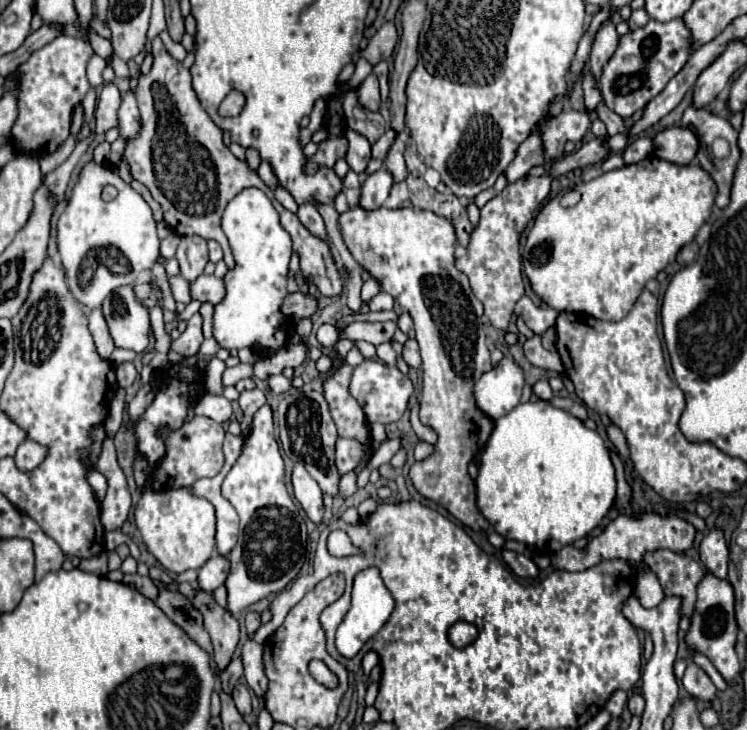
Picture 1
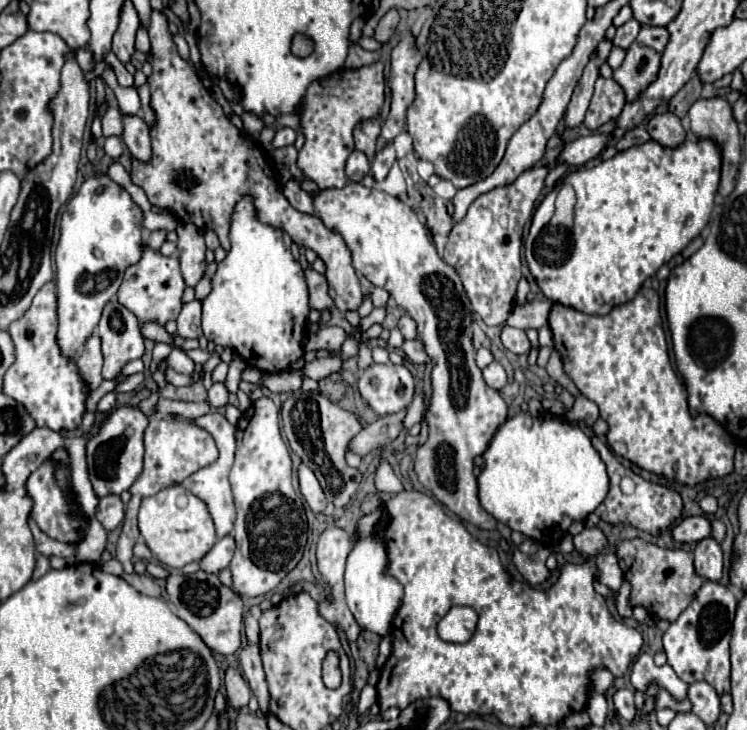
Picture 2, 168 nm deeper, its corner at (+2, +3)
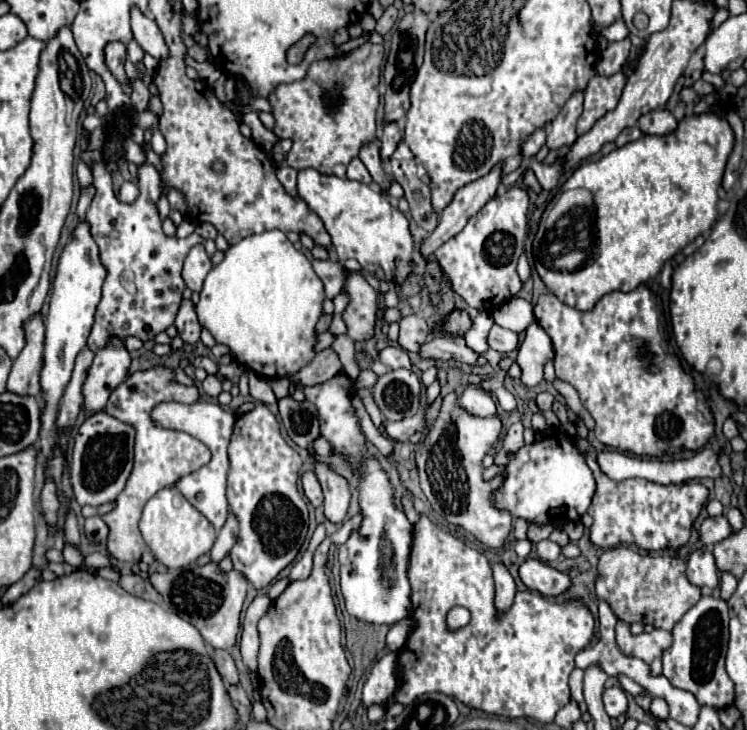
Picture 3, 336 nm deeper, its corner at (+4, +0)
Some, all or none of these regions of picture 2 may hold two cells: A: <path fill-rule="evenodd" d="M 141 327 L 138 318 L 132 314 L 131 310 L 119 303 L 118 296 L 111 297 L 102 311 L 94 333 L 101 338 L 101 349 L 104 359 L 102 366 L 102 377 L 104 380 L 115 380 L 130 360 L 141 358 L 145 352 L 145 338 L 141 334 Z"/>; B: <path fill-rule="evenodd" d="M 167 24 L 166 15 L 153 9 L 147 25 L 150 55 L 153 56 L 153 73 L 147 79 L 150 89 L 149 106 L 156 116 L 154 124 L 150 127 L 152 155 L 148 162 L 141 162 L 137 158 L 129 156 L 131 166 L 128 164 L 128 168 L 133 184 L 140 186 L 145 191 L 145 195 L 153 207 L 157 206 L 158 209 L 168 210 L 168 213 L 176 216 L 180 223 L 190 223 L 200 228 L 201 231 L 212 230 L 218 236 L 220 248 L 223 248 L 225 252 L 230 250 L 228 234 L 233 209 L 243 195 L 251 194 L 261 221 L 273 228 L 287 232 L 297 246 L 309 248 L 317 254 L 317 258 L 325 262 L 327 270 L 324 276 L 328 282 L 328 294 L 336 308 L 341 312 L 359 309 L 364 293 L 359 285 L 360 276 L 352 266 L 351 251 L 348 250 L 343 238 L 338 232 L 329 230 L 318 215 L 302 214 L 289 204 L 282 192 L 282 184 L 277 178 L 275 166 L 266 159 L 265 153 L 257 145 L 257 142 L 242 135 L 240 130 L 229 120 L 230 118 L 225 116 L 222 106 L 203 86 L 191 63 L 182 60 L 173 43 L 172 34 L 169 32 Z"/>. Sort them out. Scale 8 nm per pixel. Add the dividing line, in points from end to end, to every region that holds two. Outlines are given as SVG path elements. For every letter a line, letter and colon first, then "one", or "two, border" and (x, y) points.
A: one
B: one

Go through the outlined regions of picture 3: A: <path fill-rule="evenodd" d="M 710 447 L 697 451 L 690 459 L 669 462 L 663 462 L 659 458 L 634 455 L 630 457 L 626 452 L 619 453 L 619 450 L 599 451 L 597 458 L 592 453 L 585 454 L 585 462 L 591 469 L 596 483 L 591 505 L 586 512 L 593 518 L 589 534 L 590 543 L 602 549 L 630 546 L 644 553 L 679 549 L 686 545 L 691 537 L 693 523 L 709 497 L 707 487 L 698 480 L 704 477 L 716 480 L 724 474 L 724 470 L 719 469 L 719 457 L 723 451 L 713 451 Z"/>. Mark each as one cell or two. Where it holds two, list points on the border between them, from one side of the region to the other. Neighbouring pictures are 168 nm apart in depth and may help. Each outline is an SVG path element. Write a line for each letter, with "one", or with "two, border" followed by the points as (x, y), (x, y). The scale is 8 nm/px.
A: two, border (596, 458), (598, 467), (614, 480), (640, 477), (663, 484), (697, 481)

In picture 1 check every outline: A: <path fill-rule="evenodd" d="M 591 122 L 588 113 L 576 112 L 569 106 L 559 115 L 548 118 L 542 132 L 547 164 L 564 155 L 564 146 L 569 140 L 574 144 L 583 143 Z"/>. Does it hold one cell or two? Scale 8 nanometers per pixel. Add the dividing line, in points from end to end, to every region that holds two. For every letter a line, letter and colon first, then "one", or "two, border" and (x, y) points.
A: one

